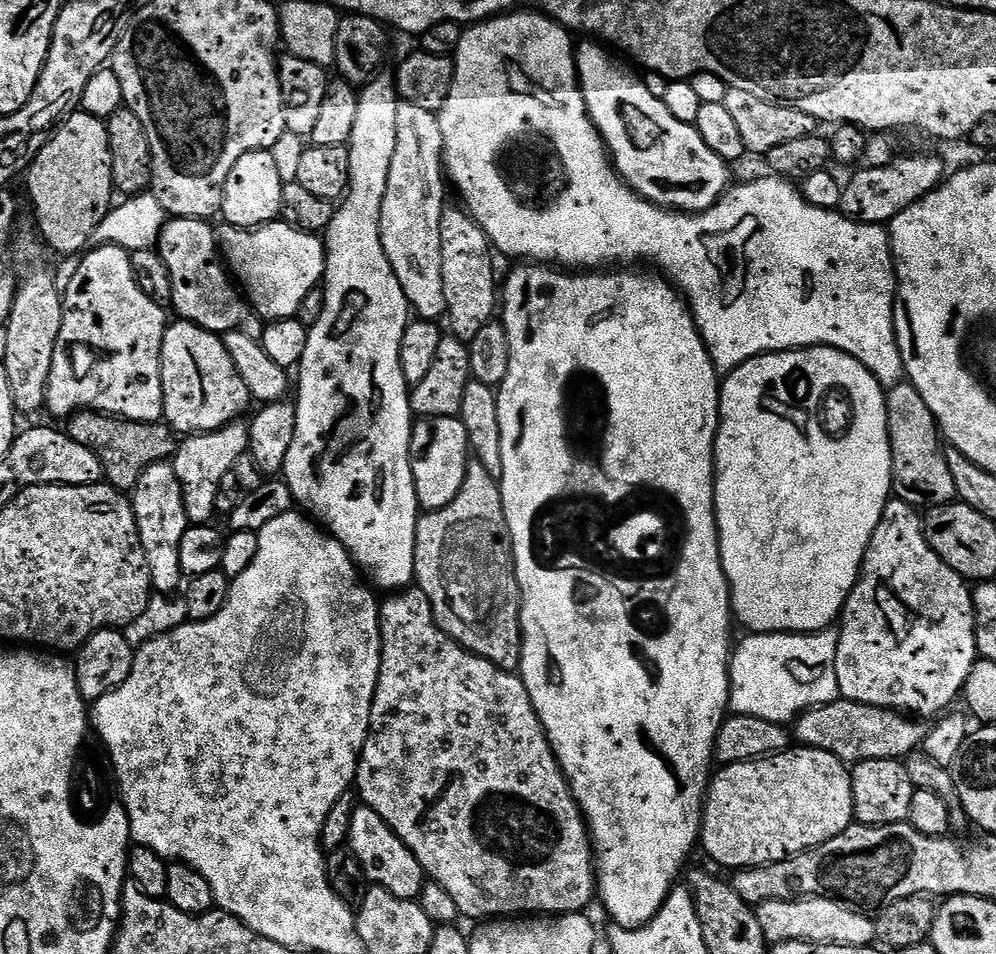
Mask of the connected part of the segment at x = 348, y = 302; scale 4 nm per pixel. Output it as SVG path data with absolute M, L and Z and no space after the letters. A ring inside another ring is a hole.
M381 74L369 84L363 85L358 92L357 113L353 126L352 136L349 138L348 153L350 154L350 178L348 179L348 191L339 201L338 207L333 211L330 226L323 233L324 241L324 305L318 322L314 322L307 329L308 341L305 352L301 356L298 365L300 371L300 389L294 392L294 403L296 406L296 425L294 426L294 442L290 442L290 452L286 454L282 479L287 484L293 501L301 509L307 510L321 525L326 526L327 531L335 540L343 544L344 549L352 555L357 569L368 571L367 579L377 589L392 588L388 590L404 590L413 583L416 575L414 566L414 550L416 549L416 521L421 511L420 503L416 501L414 490L414 474L410 462L410 442L412 441L412 426L414 417L412 407L408 401L410 385L404 380L400 366L400 343L402 334L410 322L410 309L408 299L402 294L402 288L398 286L398 280L394 278L394 272L390 266L390 260L386 258L386 250L382 250L382 238L380 237L380 215L382 214L382 198L386 198L386 178L390 178L390 161L394 159L394 146L398 142L398 106L400 100L396 90L395 79L391 75Z

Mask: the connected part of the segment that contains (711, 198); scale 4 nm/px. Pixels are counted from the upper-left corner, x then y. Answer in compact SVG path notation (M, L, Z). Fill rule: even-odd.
M603 43L579 45L576 48L576 79L580 81L582 98L586 102L588 117L594 122L604 147L608 149L610 163L616 169L616 175L632 189L633 192L657 204L660 208L671 208L674 212L705 212L719 202L730 187L728 181L729 161L718 158L706 142L702 142L702 134L698 134L695 124L678 122L662 100L654 98L650 90L646 90L643 79L635 76L619 55L611 56Z

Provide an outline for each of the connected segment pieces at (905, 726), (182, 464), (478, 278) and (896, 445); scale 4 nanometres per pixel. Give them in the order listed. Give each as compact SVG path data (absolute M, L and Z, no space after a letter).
M837 698L833 704L823 704L820 708L801 712L794 721L794 727L797 745L826 750L826 754L834 754L849 766L874 758L903 761L923 745L929 730L927 723L905 713L843 698Z
M233 422L213 432L198 432L179 441L170 463L182 486L186 514L192 524L207 524L213 519L211 516L217 515L216 499L222 478L226 478L226 470L247 451L248 424L244 422Z
M445 207L442 214L442 290L446 294L446 321L451 335L471 342L482 326L493 323L498 312L498 276L492 265L488 235L463 207Z
M905 382L887 389L886 418L888 419L888 437L892 455L892 490L895 499L904 500L917 510L927 510L953 503L957 499L956 487L954 477L950 474L950 466L946 466L944 457L946 448L942 443L941 430L936 425L934 414L930 414L930 406L926 406L922 394L918 394L913 384Z

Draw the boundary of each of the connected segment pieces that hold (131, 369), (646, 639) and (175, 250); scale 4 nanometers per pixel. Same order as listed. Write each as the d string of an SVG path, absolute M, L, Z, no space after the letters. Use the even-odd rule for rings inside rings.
M102 244L85 251L79 261L74 278L70 278L70 282L62 288L62 330L58 330L54 362L50 362L50 376L44 398L46 412L68 418L81 410L91 410L103 412L105 416L118 416L122 420L137 420L143 424L163 421L160 351L164 330L170 323L169 317L164 317L165 309L150 302L150 298L138 290L138 282L134 282L134 270L130 266L130 254L125 248L116 244Z
M520 262L520 263L517 263L517 264L516 264L516 265L515 265L515 266L516 266L516 267L517 267L517 268L516 268L516 269L514 269L514 270L513 270L513 272L512 272L512 273L510 273L510 274L509 274L509 276L508 276L508 277L506 277L506 278L505 278L505 280L504 280L504 277L503 277L503 280L502 280L502 316L503 316L503 312L504 312L504 317L502 317L502 323L503 323L503 325L504 325L504 329L505 329L505 330L506 330L506 338L507 338L507 339L508 339L508 341L509 341L509 342L510 342L510 370L506 370L506 378L505 378L505 379L504 379L504 381L503 381L503 382L502 382L502 383L500 383L500 384L499 384L499 386L498 386L498 391L497 391L497 393L496 393L496 401L497 401L497 402L498 402L498 430L502 430L502 478L501 478L501 479L500 479L500 481L499 481L499 482L498 482L498 483L499 483L499 486L500 486L500 493L501 493L501 494L502 494L502 506L503 506L503 507L504 507L504 513L505 513L505 514L506 514L506 522L507 522L507 523L508 523L508 529L509 529L509 530L510 530L510 538L511 538L511 539L512 539L512 556L513 556L513 558L515 558L515 559L516 559L516 577L517 577L517 578L518 578L518 586L519 586L519 587L520 587L520 633L521 633L521 634L522 634L522 638L523 638L523 639L524 639L524 641L523 641L523 642L522 642L522 654L521 654L521 655L520 655L520 667L519 667L519 669L518 669L518 675L519 675L519 677L520 677L520 679L521 679L521 680L523 680L523 682L524 682L524 685L525 685L525 686L526 686L526 690L527 690L527 691L528 691L528 693L529 693L529 694L530 694L530 702L531 702L531 703L532 703L532 705L533 705L533 706L534 706L534 710L535 710L535 711L536 711L536 713L537 713L537 714L538 714L538 718L539 718L539 719L540 719L540 721L541 721L541 722L542 722L542 726L543 726L543 727L544 727L544 733L545 733L545 734L546 734L546 738L547 738L547 739L548 739L548 741L549 741L549 742L550 742L550 746L551 746L551 747L552 747L552 749L553 749L553 750L554 750L554 754L555 754L555 755L556 755L556 761L558 761L558 763L560 763L560 769L561 769L561 770L563 770L563 771L564 771L564 777L565 777L565 778L567 778L567 780L568 780L568 785L569 785L569 786L570 786L570 790L571 790L571 791L572 791L572 797L573 797L573 798L575 798L575 799L576 799L576 803L577 803L577 804L579 804L579 805L580 805L580 810L581 810L581 812L583 812L583 813L584 813L584 819L585 819L585 821L586 821L586 823L587 823L587 826L588 826L588 830L589 830L589 833L590 833L590 839L591 839L591 841L592 841L592 850L593 850L593 853L594 853L594 867L595 867L595 869L596 869L596 882L597 882L597 885L598 885L598 900L601 900L601 902L602 902L602 903L604 903L604 908L605 908L605 910L606 910L606 911L608 911L608 916L609 916L609 918L610 918L610 919L608 919L608 920L609 920L609 921L611 921L611 923L612 923L612 924L613 924L613 925L616 925L616 926L618 926L618 927L624 927L624 928L638 928L638 927L642 927L642 926L643 926L643 924L646 924L646 923L648 923L648 922L650 922L650 920L651 920L651 919L652 919L652 918L653 918L653 916L654 916L654 915L655 915L655 914L657 914L657 912L658 912L658 910L659 910L659 908L660 908L660 907L661 907L661 906L662 906L662 904L663 904L663 903L664 903L664 902L665 902L665 900L666 900L666 898L667 898L667 896L668 896L668 895L669 895L669 894L670 894L670 893L671 893L671 890L672 890L672 888L675 888L675 887L676 887L676 886L677 886L677 884L678 884L678 881L679 881L679 880L680 880L680 879L681 879L681 876L680 876L680 867L682 867L682 866L683 866L683 864L684 864L684 863L686 863L686 862L687 862L687 860L688 860L688 855L690 855L690 854L691 854L691 852L692 852L692 847L693 847L693 848L694 848L694 849L695 849L695 848L696 848L696 847L697 847L697 844L698 844L698 841L699 841L699 839L700 839L700 817L701 817L701 816L703 816L703 814L704 814L704 798L705 798L705 796L707 796L707 794L708 794L708 786L709 786L709 783L710 783L710 781L711 781L711 779L712 779L712 777L713 777L713 775L714 775L714 757L715 757L715 754L716 754L716 739L717 739L717 738L718 738L718 730L719 730L719 729L720 729L720 728L721 728L721 727L722 727L722 725L723 725L723 724L724 724L724 722L725 722L725 719L726 719L726 713L727 713L727 712L728 712L728 711L729 711L729 708L730 708L730 705L729 705L729 702L728 702L728 666L729 666L729 663L730 663L730 653L731 653L731 652L732 652L732 651L733 651L733 648L734 648L734 639L733 639L733 640L732 640L732 624L733 624L733 625L734 625L734 613L733 613L733 611L732 611L732 589L731 589L731 588L729 588L729 586L728 586L728 579L727 579L727 578L726 578L726 574L725 574L725 573L724 573L724 563L723 563L723 562L722 562L722 558L721 558L721 557L720 557L720 531L719 531L719 530L718 530L718 526L717 526L717 525L716 525L716 431L717 431L717 430L718 430L718 426L719 426L719 425L720 425L720 384L719 384L719 383L718 383L718 373L717 373L717 370L716 370L716 368L715 368L715 367L714 367L714 366L713 366L713 364L712 364L712 359L711 359L711 358L710 358L710 354L709 354L709 353L708 353L708 347L707 347L707 346L706 346L706 345L704 345L704 340L703 340L703 339L702 339L702 337L701 337L701 336L700 336L700 331L698 331L698 330L697 330L697 329L696 329L696 319L694 319L694 317L692 317L692 310L691 310L691 308L689 308L689 307L688 307L688 305L687 305L687 303L685 303L685 301L684 301L684 300L683 300L683 299L682 299L682 297L681 297L681 295L680 295L680 293L679 293L679 291L677 291L677 289L676 289L676 288L675 288L675 287L673 287L673 285L672 285L672 284L671 284L671 283L669 283L669 281L668 281L668 280L667 280L667 279L665 279L665 277L664 277L664 276L663 276L663 275L660 275L660 274L652 274L652 275L656 275L656 276L647 276L647 274L646 274L646 273L644 273L644 272L632 272L632 271L636 271L636 270L588 270L588 271L585 271L585 272L584 272L584 273L583 273L583 274L573 274L573 273L572 273L572 272L571 272L571 271L568 271L568 270L561 270L561 269L560 269L560 268L559 268L559 267L556 267L556 266L545 266L545 265L543 265L543 264L541 264L541 263L539 263L539 262Z
M185 216L169 219L159 232L158 251L162 262L166 264L166 270L170 272L172 283L170 308L171 311L177 312L175 315L179 319L189 320L191 324L197 324L198 327L217 334L235 332L239 329L246 313L246 300L226 271L226 265L216 243L216 228L209 221L191 220Z

